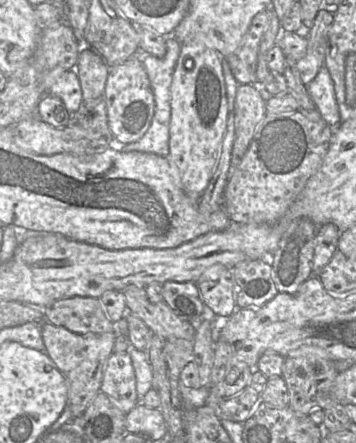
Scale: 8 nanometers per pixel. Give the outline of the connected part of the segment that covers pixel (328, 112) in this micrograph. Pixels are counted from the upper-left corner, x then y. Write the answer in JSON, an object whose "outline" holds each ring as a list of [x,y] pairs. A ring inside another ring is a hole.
{"outline":[[[325,65],[321,66],[315,78],[306,85],[306,89],[321,117],[333,128],[340,125],[334,83]]]}

